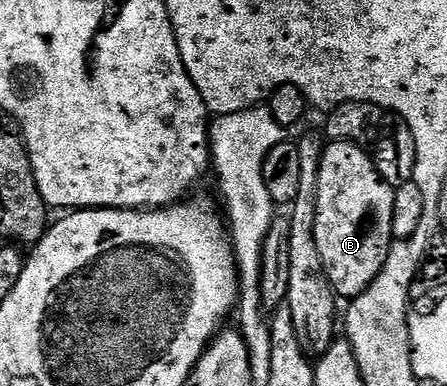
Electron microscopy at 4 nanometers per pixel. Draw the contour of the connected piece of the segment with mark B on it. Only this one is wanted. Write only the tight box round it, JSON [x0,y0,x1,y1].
[315,142,397,299]

